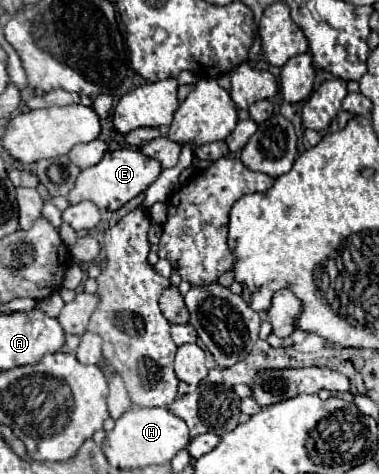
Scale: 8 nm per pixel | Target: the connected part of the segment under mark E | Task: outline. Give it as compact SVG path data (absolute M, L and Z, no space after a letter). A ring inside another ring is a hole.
M123 147L105 153L97 165L83 169L75 181L75 187L69 191L67 199L71 205L81 201L93 201L101 211L115 211L133 197L137 197L139 193L147 191L147 187L159 177L159 173L161 173L159 161L143 155L135 147Z

